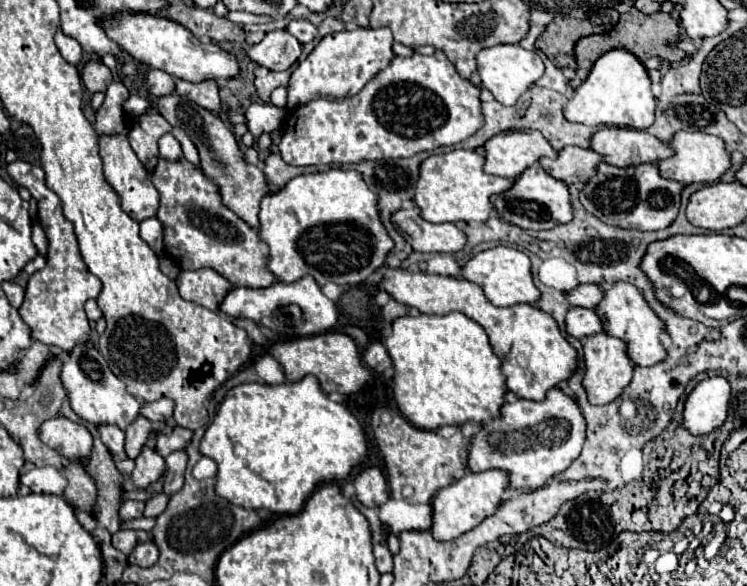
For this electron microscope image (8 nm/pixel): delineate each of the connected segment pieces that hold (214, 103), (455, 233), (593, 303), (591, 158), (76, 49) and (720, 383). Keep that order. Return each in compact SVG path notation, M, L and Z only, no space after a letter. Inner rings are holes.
M177 80L177 94L191 100L191 102L195 102L197 106L205 108L213 116L223 114L223 106L221 106L215 82L193 84L193 82L185 82L185 80Z
M417 207L401 209L401 214L393 214L393 222L417 252L455 254L463 250L467 242L465 232L455 224L431 224L421 216Z
M579 284L577 290L569 292L569 302L573 306L583 306L583 308L597 308L599 302L603 300L603 288L597 284Z
M569 146L559 152L557 158L543 158L541 166L547 174L567 184L585 184L595 176L597 166L603 162L603 156L591 148Z
M61 30L55 34L55 42L57 42L57 48L61 52L61 56L73 64L73 66L79 66L83 64L85 56L83 56L83 50L79 46L79 42L73 42L73 38L65 38L65 34L61 34Z
M713 376L699 382L687 396L683 426L695 436L709 434L727 420L729 402L731 386L723 376Z

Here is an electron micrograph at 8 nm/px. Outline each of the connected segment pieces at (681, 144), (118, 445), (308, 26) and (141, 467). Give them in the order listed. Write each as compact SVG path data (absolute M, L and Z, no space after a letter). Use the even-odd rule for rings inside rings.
M681 132L677 134L677 138L673 138L673 150L675 154L667 160L661 160L659 172L663 178L669 180L677 180L681 184L713 184L717 182L731 166L731 154L727 152L727 146L721 138L705 134L705 132Z
M99 426L99 434L101 434L101 440L109 448L111 454L115 454L121 460L127 458L125 450L123 450L123 446L125 446L123 430L117 430L117 426Z
M291 20L287 30L301 42L301 44L307 44L311 42L315 36L317 36L317 28L309 22L309 20Z
M143 448L143 452L135 460L135 468L131 472L131 482L137 488L149 488L151 484L159 482L159 478L165 474L165 460L149 448Z

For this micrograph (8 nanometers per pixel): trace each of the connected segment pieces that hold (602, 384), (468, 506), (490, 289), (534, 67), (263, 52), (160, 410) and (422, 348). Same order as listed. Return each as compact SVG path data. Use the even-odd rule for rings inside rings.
M603 332L593 338L585 338L583 350L585 350L585 364L587 364L583 386L589 394L589 400L593 404L609 404L617 400L623 394L623 390L629 386L635 368L635 364L627 356L627 342Z
M485 470L463 476L455 480L451 486L437 492L433 498L433 536L437 540L453 540L471 528L479 526L487 516L491 516L499 504L503 492L509 490L509 476L505 470Z
M495 246L491 250L479 252L463 266L463 278L479 284L485 290L489 302L493 302L495 306L535 304L541 298L541 290L533 282L529 256L513 246Z
M501 44L501 46L485 48L481 50L481 54L477 54L477 72L483 80L483 86L495 96L497 102L501 102L503 106L513 106L517 98L543 76L545 66L537 52L525 50L519 44L513 44L513 46Z
M287 30L267 32L265 38L249 50L249 58L269 70L287 70L301 56L301 44Z
M161 398L157 402L143 404L141 416L149 418L151 422L167 422L173 418L173 408L175 408L175 404L169 398Z
M449 312L445 316L403 316L393 322L391 336L385 338L385 346L395 368L395 402L401 414L421 430L439 430L441 426L459 426L463 422L485 422L499 418L499 410L505 404L505 376L501 372L501 358L495 354L487 332L461 312Z

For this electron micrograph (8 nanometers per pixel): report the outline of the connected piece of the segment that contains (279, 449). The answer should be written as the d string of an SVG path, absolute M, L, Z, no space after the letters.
M305 376L299 382L283 382L277 386L251 382L231 388L203 436L201 454L213 458L219 466L215 490L221 498L241 508L297 514L319 486L343 482L367 460L367 438L359 420L343 404L329 400L315 376Z

